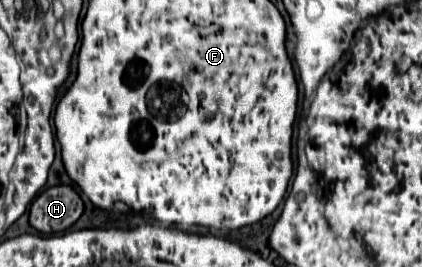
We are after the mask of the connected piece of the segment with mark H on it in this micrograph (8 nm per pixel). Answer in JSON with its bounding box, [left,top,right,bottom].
[30,186,84,234]

